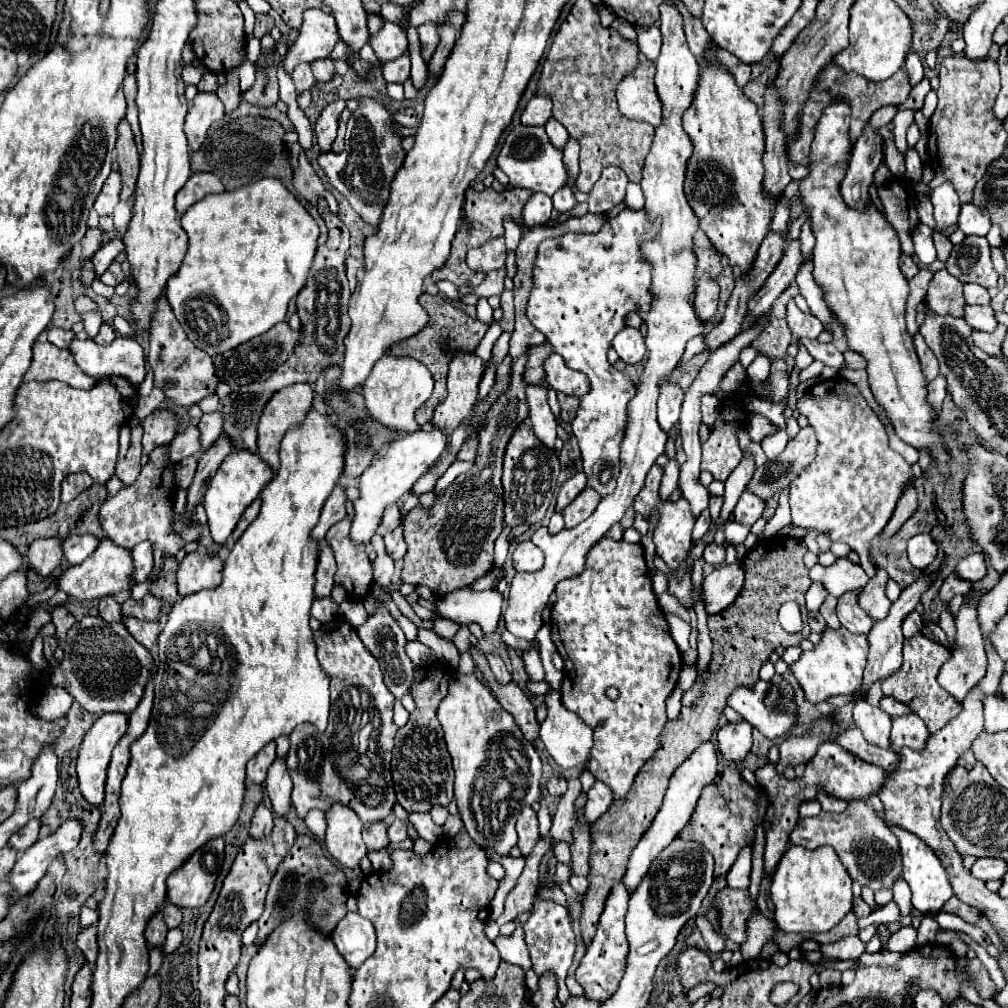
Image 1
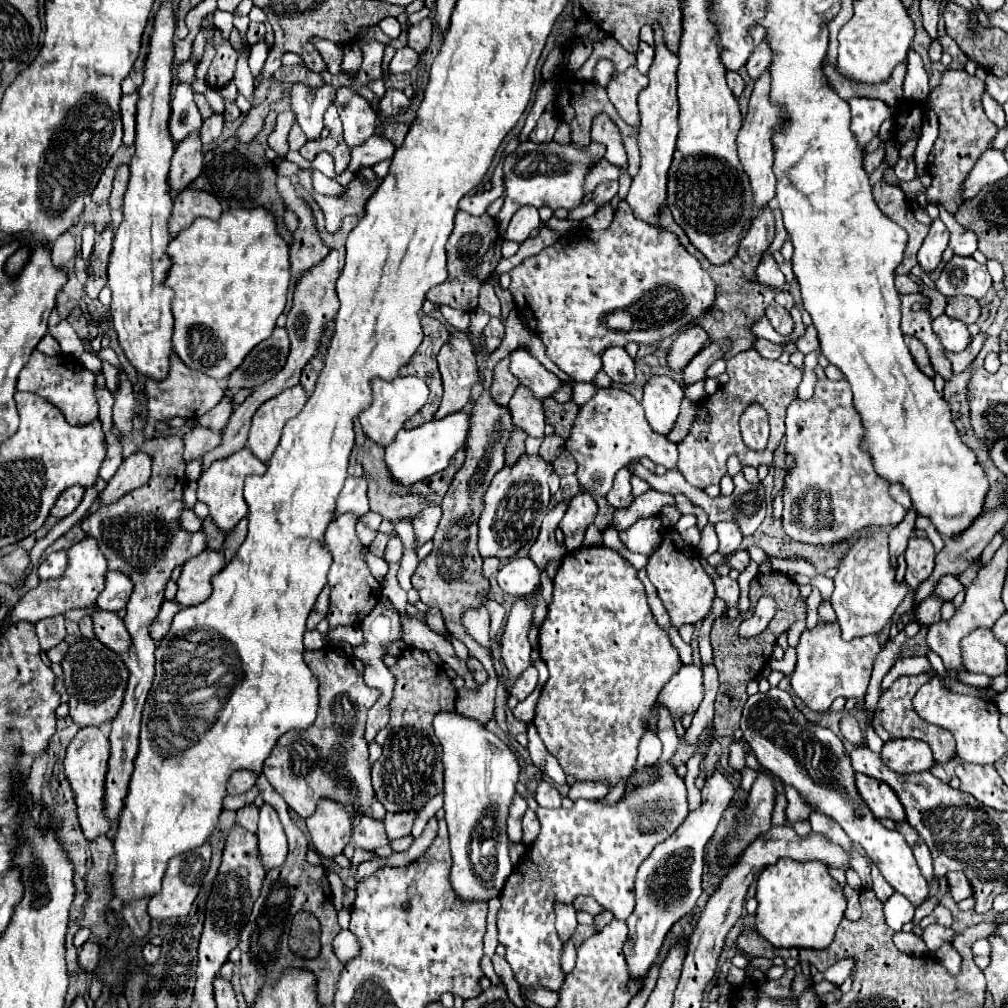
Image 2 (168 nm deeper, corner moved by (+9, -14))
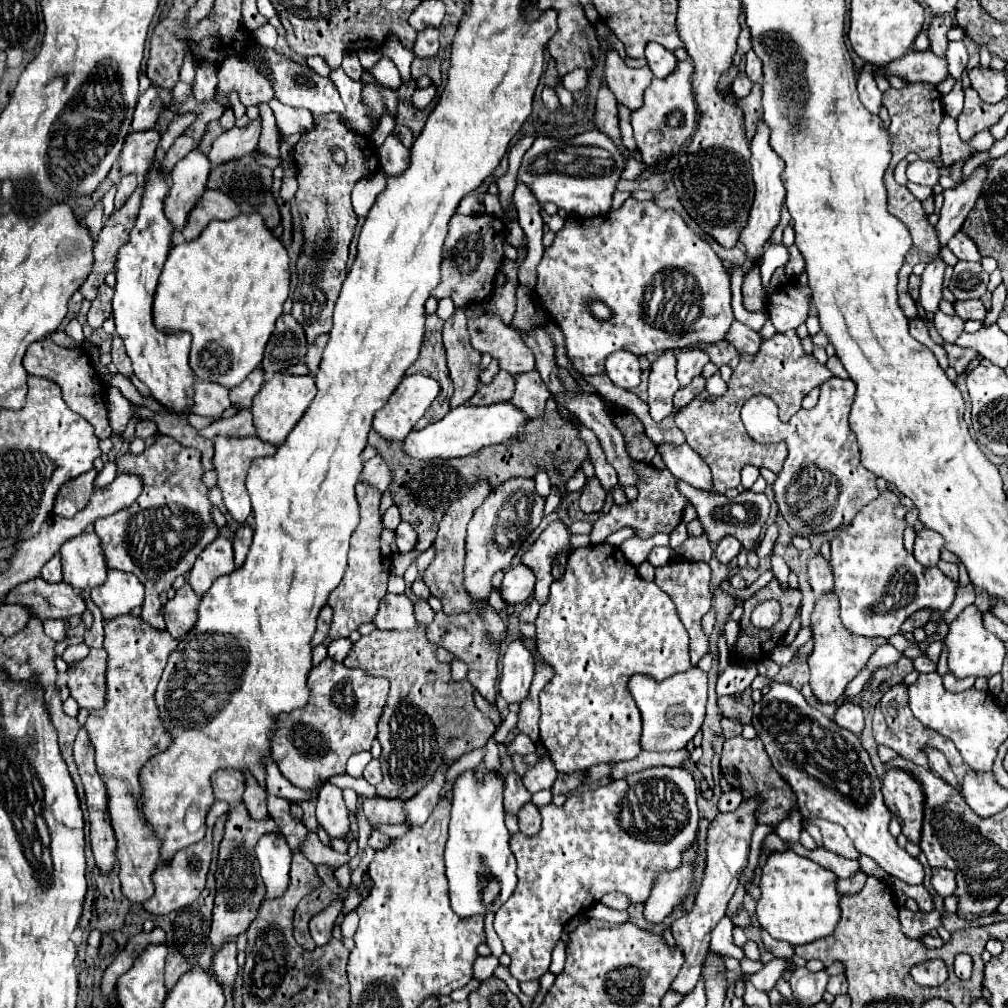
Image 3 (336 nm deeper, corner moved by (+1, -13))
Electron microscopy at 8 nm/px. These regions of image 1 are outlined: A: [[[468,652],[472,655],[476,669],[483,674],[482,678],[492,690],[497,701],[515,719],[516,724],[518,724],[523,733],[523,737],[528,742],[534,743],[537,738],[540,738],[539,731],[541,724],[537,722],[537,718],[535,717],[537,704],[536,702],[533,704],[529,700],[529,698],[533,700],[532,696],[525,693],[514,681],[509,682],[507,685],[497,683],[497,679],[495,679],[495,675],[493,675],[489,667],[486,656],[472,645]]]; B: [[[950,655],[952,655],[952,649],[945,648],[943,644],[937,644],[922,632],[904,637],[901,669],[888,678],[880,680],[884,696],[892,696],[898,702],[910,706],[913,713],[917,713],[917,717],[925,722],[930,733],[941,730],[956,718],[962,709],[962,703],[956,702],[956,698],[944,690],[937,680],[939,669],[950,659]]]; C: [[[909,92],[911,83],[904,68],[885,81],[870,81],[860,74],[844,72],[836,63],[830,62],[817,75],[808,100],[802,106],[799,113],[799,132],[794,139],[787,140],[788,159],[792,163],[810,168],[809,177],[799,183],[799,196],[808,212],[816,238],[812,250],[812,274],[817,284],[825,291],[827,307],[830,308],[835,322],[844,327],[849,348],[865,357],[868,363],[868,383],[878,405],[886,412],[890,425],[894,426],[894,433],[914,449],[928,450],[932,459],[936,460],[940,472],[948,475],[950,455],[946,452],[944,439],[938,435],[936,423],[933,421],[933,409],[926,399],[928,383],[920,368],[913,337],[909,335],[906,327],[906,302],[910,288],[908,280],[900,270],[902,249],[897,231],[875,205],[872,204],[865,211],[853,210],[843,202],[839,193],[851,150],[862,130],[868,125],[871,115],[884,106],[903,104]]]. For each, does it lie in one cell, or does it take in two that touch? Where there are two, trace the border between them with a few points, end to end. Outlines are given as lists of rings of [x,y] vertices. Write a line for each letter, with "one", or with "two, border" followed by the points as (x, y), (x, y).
A: one
B: one
C: two, border (851, 149), (849, 107), (842, 100), (832, 103), (814, 128), (809, 165)

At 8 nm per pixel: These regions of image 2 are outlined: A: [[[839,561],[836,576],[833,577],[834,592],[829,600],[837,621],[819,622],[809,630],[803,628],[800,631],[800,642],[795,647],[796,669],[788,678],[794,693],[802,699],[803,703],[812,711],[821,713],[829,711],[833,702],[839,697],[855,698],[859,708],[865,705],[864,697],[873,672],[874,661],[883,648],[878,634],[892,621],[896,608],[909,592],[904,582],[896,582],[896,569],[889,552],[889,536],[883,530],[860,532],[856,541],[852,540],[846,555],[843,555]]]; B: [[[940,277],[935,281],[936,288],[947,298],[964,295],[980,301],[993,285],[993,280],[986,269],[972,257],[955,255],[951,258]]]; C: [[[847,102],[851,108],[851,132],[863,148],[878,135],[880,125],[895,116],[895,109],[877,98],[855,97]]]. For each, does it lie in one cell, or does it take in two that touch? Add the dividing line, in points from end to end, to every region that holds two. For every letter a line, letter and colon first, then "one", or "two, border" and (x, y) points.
A: two, border (837, 621), (840, 634), (844, 639), (848, 640), (867, 634), (877, 635)
B: one
C: one

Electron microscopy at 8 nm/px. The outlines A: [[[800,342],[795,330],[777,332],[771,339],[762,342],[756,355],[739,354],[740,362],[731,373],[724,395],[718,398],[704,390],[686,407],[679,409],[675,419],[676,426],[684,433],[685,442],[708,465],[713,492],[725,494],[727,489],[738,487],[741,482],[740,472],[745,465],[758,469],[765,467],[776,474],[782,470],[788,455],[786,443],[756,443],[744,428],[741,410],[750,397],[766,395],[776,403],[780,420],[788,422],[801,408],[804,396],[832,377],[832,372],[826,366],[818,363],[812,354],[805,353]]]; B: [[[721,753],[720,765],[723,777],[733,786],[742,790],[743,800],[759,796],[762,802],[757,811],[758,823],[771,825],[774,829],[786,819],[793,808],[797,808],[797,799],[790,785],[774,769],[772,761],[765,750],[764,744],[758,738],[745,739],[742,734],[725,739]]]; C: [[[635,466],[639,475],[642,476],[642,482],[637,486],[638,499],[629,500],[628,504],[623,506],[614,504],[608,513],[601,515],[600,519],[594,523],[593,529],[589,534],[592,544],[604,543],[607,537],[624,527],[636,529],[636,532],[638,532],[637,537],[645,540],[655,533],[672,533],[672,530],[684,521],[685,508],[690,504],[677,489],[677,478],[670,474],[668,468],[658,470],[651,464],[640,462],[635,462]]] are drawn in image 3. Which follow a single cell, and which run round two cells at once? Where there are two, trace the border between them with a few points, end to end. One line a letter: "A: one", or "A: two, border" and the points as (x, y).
A: one
B: one
C: one

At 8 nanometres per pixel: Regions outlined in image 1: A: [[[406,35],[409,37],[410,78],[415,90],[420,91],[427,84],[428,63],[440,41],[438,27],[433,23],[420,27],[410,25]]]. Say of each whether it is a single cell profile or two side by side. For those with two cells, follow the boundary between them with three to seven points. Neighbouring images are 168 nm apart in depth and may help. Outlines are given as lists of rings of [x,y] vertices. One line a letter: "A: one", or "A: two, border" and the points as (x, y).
A: two, border (418, 27), (419, 53), (427, 63)

